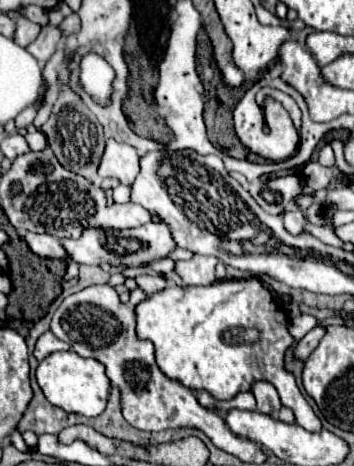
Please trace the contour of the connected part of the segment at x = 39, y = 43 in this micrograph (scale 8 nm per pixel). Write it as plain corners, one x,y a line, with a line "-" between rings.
48,23
46,27
42,27
36,41
32,41
32,45
28,45
28,53
34,55
40,63
46,63
54,55
60,37
62,37
62,29

